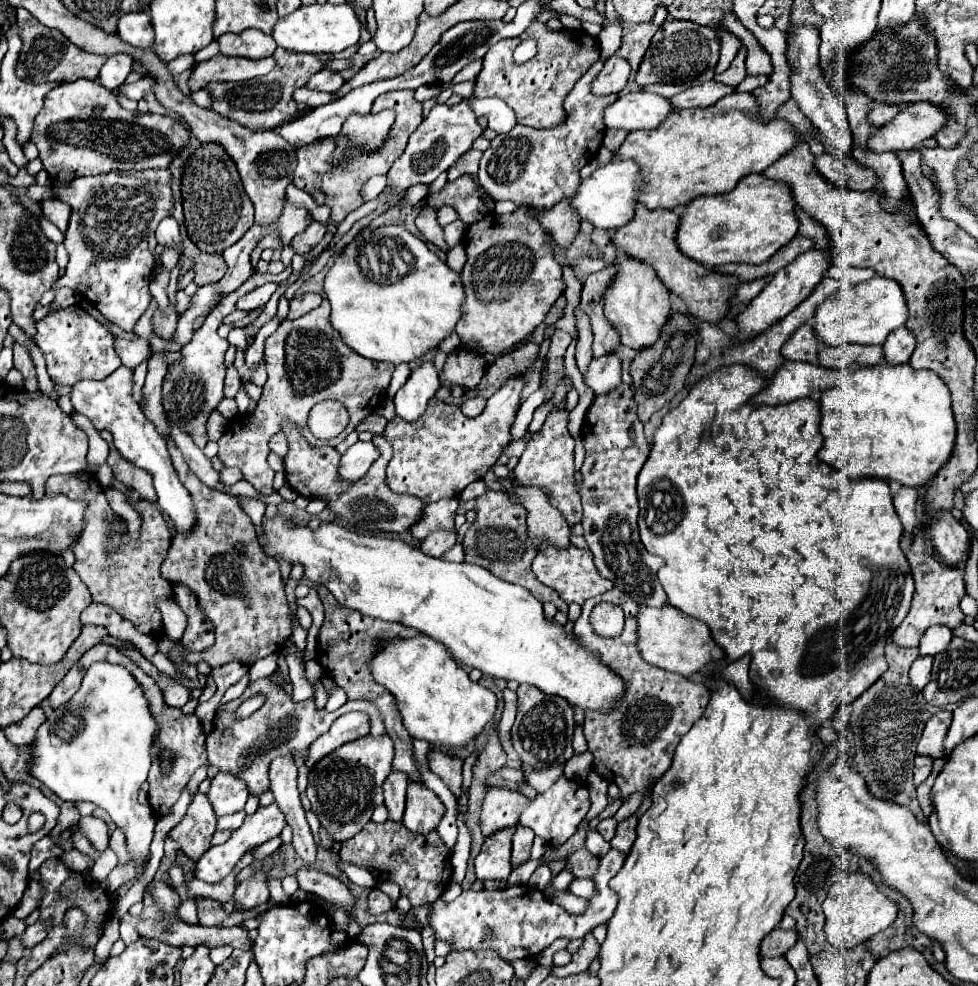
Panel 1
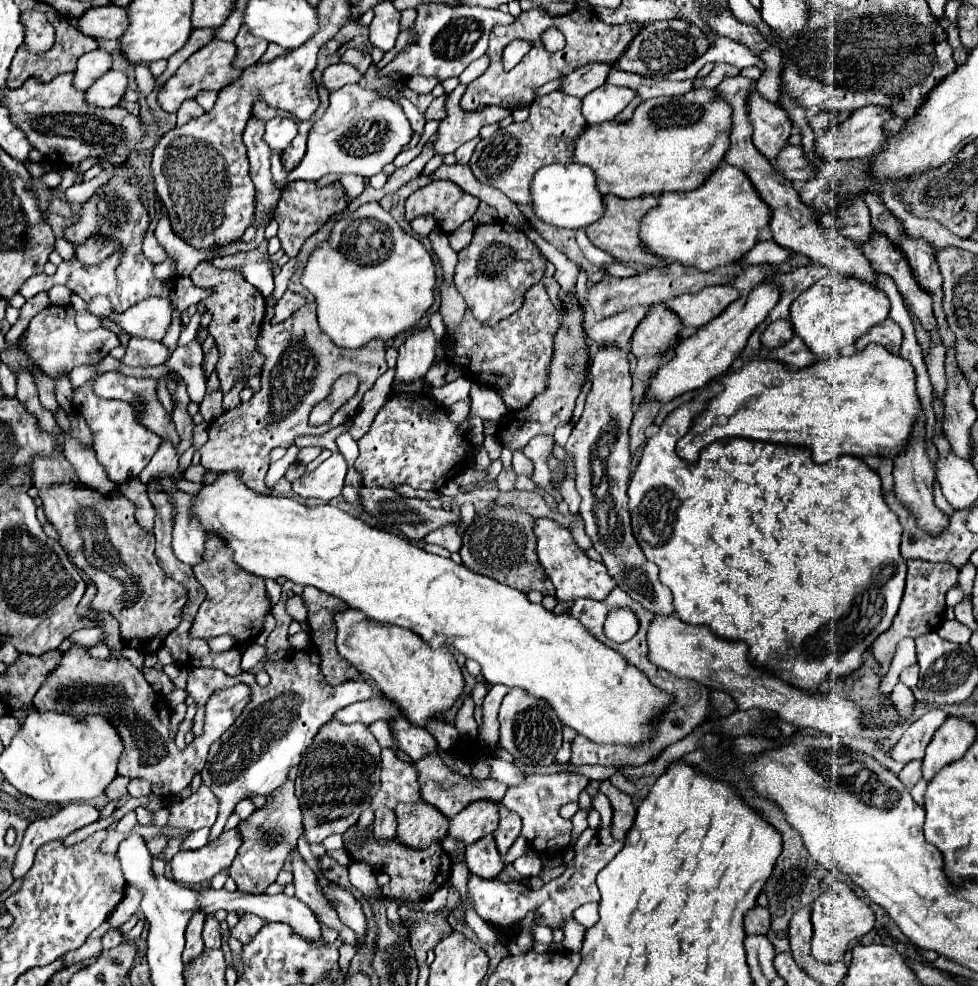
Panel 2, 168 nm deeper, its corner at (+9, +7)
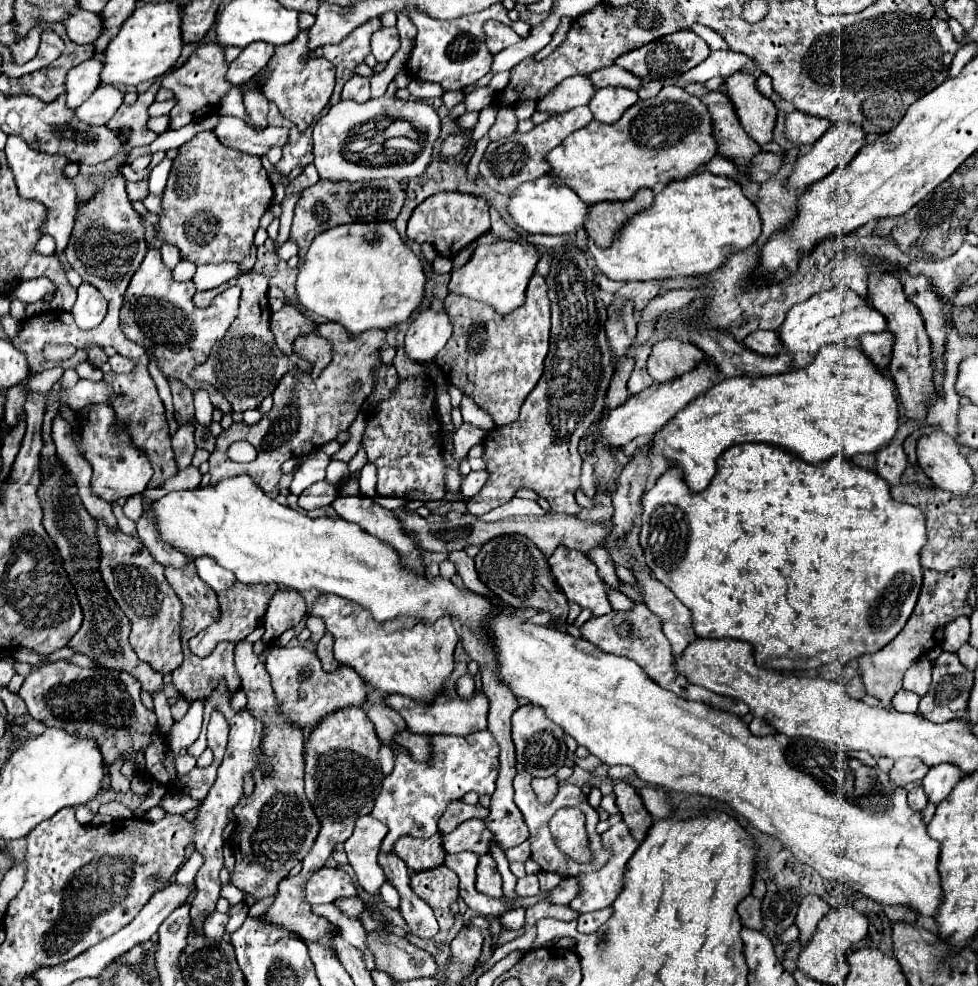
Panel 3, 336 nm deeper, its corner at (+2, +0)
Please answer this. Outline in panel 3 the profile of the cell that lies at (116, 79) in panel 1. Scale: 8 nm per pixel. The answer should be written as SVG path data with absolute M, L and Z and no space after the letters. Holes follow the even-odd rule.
M91 57L67 73L67 79L65 79L67 107L75 109L85 99L91 97L91 93L99 87L99 71L101 69L103 69L103 63L97 57Z

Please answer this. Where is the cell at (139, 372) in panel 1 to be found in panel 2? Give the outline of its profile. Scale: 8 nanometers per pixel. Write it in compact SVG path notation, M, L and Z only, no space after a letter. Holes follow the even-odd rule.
M106 372L96 380L94 392L100 398L124 400L132 406L138 406L140 422L160 434L164 440L170 440L174 448L180 444L180 436L172 422L172 416L166 412L156 394L156 380L152 378L132 378L120 372Z

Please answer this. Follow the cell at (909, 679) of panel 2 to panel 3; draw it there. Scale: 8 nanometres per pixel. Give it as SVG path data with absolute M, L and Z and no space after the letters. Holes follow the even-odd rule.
M899 691L893 699L891 699L891 707L895 711L907 711L907 713L917 713L917 705L919 705L919 697L911 695L911 691Z

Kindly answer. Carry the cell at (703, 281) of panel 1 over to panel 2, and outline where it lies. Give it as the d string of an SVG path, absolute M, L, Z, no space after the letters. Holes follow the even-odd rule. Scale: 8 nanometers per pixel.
M608 194L608 196L604 196L604 206L606 206L604 216L586 228L586 234L594 246L612 254L618 262L638 262L638 264L644 264L646 268L660 268L660 270L668 266L666 260L648 252L648 248L644 248L644 244L640 240L640 222L652 208L658 206L656 196L642 196L642 198L626 200L626 198Z

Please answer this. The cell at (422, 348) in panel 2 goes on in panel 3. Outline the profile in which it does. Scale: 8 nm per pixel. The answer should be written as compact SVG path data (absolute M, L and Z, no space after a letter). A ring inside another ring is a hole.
M419 311L405 333L405 353L411 361L431 361L453 333L447 311Z

